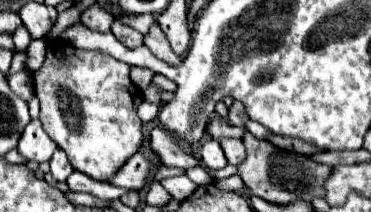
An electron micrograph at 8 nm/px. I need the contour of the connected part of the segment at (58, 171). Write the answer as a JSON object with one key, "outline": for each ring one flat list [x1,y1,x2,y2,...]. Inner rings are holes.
{"outline":[[56,150,52,160,50,160,50,174,58,180,58,182,66,182,66,178,74,172,74,168,70,166,66,154,62,150]]}

